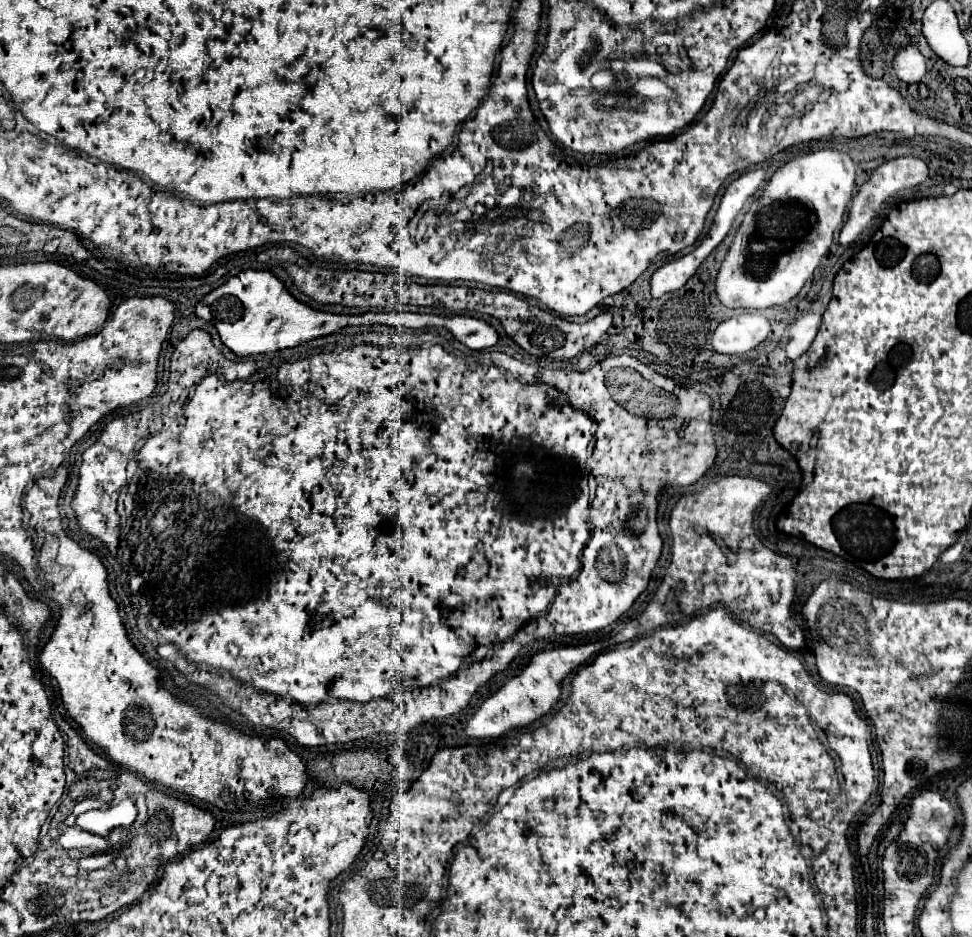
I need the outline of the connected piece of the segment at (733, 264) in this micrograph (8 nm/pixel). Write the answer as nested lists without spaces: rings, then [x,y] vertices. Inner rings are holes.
[[[816,150],[778,168],[770,182],[764,186],[760,198],[754,200],[756,204],[752,202],[740,228],[736,230],[736,238],[716,278],[718,300],[728,308],[750,310],[764,310],[790,302],[814,274],[816,266],[832,244],[834,232],[844,222],[844,212],[854,192],[854,180],[856,164],[846,152],[840,150]]]

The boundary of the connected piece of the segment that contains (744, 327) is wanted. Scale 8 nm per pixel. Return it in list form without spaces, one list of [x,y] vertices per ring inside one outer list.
[[[744,312],[724,320],[714,336],[712,346],[720,354],[746,354],[770,334],[770,322],[758,312]]]

